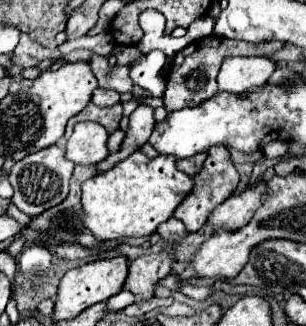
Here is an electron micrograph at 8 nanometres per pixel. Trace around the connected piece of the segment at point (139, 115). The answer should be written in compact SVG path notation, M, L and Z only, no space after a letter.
M144 103L138 105L136 111L130 115L128 131L126 131L126 137L122 141L120 151L111 153L104 161L97 165L98 174L108 171L118 161L124 161L128 155L132 155L132 151L142 149L142 145L152 135L152 127L154 125L156 125L156 121L154 121L154 109L150 105L144 105Z

